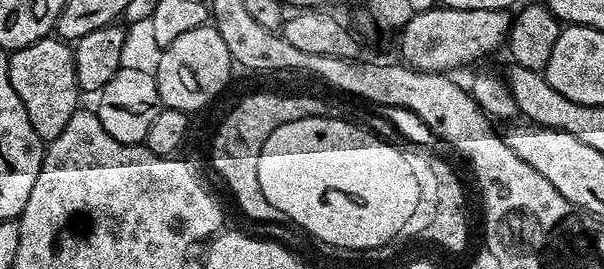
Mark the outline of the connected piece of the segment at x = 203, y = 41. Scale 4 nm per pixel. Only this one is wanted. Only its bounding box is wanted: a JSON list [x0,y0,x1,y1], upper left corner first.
[156,24,234,112]

